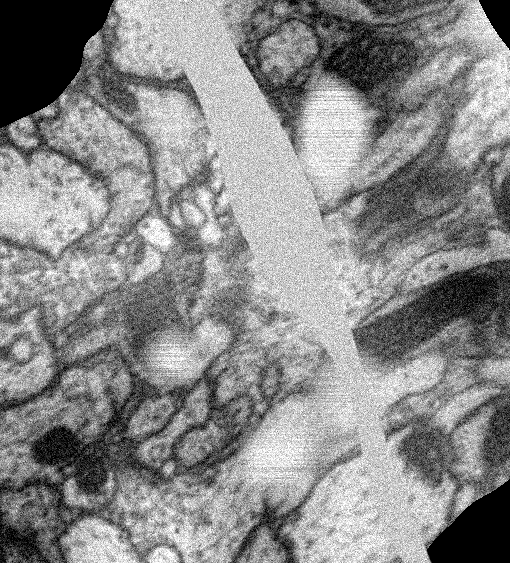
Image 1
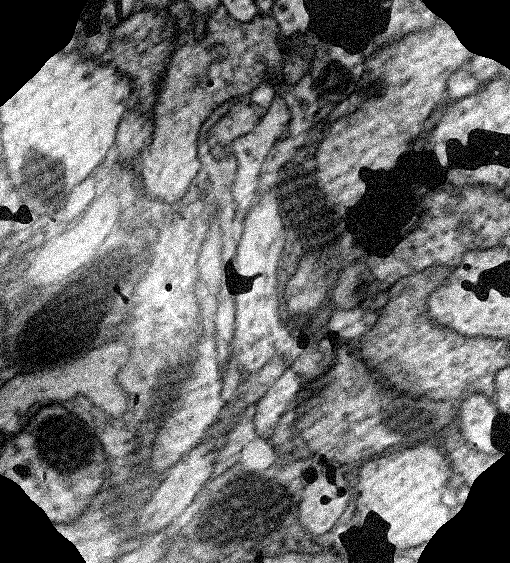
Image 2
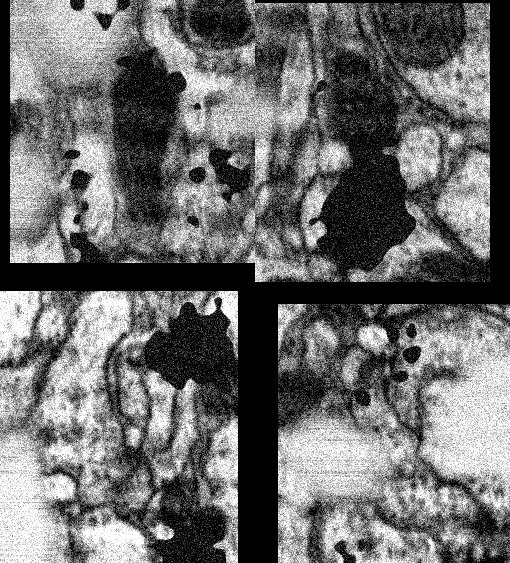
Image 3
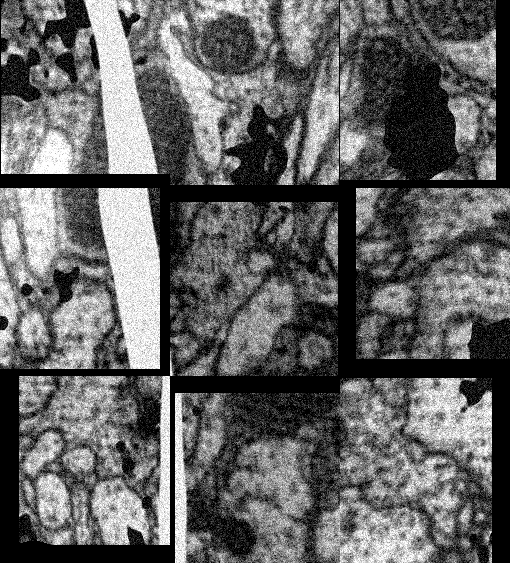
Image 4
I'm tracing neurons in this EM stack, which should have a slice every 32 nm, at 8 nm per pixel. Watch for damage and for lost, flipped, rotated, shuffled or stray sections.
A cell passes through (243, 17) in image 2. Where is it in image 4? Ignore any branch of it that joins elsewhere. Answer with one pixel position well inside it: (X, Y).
(78, 461)

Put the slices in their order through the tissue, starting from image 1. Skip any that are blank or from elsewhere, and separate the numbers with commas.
1, 4, 3, 2

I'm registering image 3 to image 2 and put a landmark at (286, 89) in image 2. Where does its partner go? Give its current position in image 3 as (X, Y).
(146, 461)

